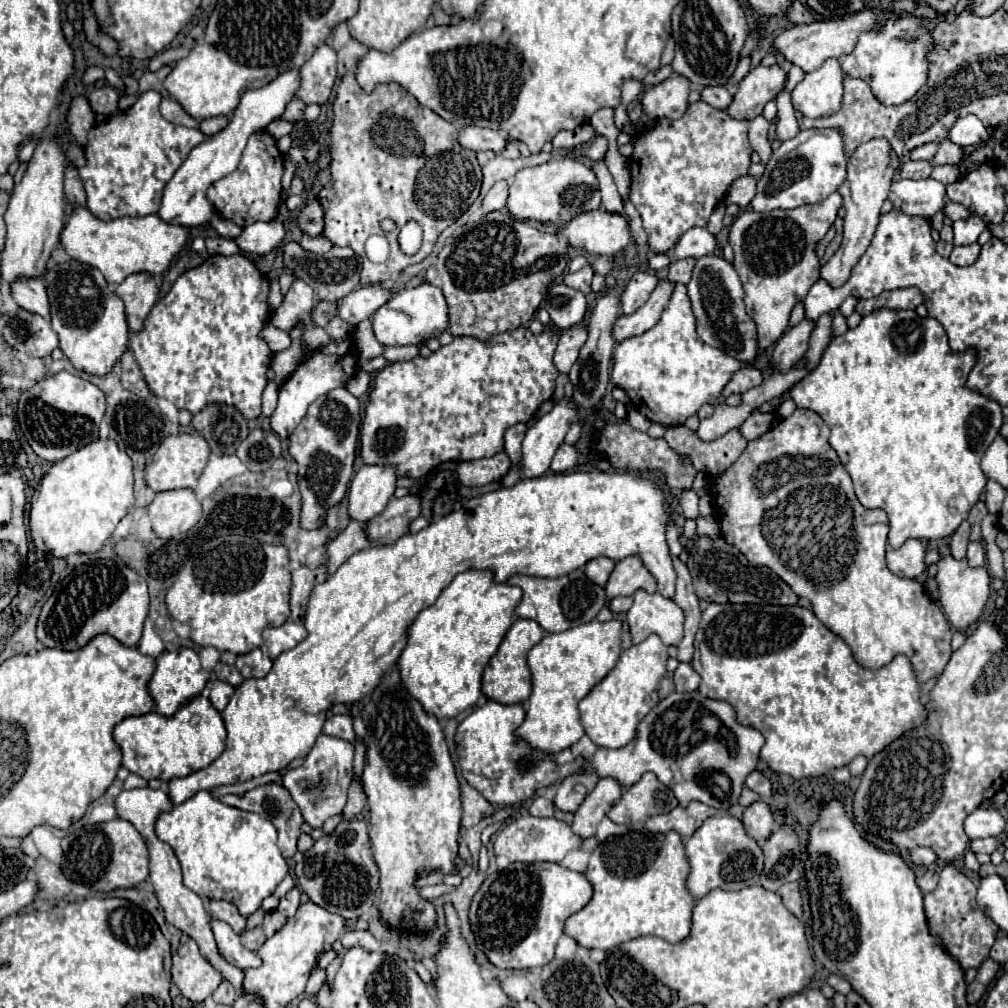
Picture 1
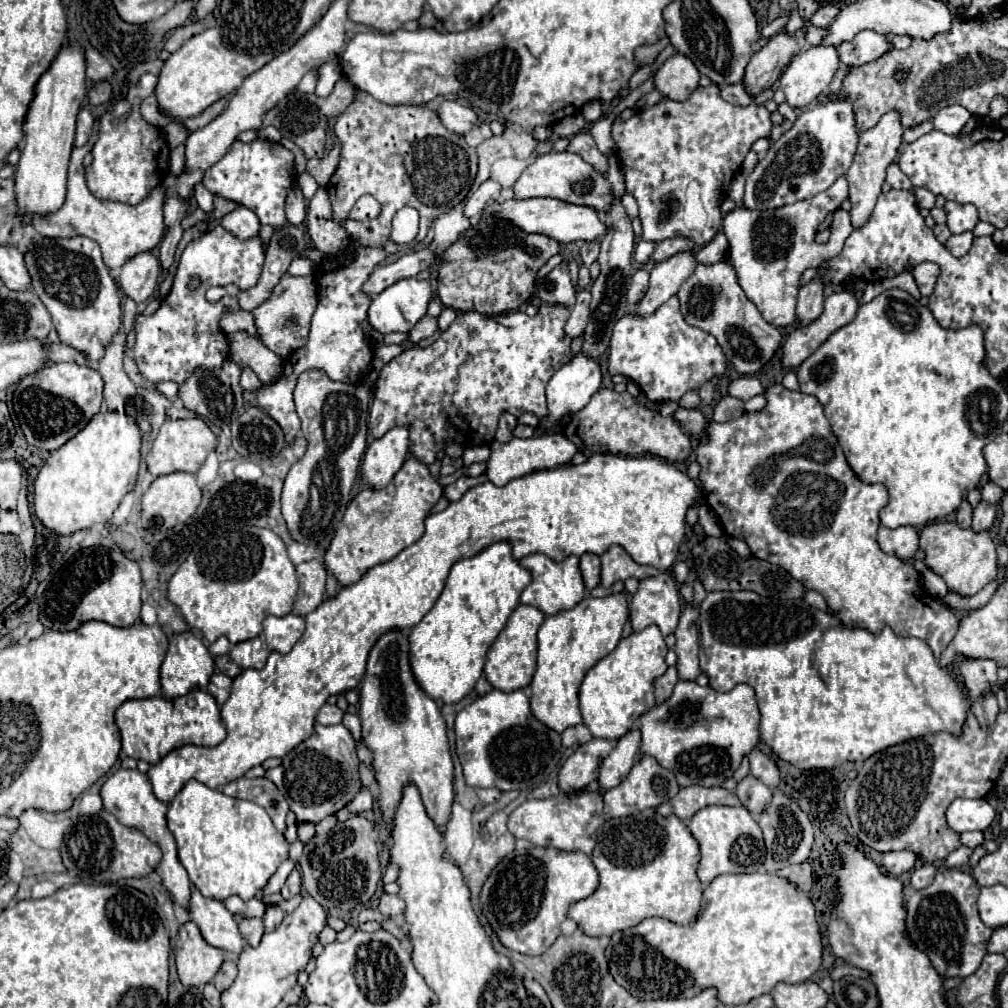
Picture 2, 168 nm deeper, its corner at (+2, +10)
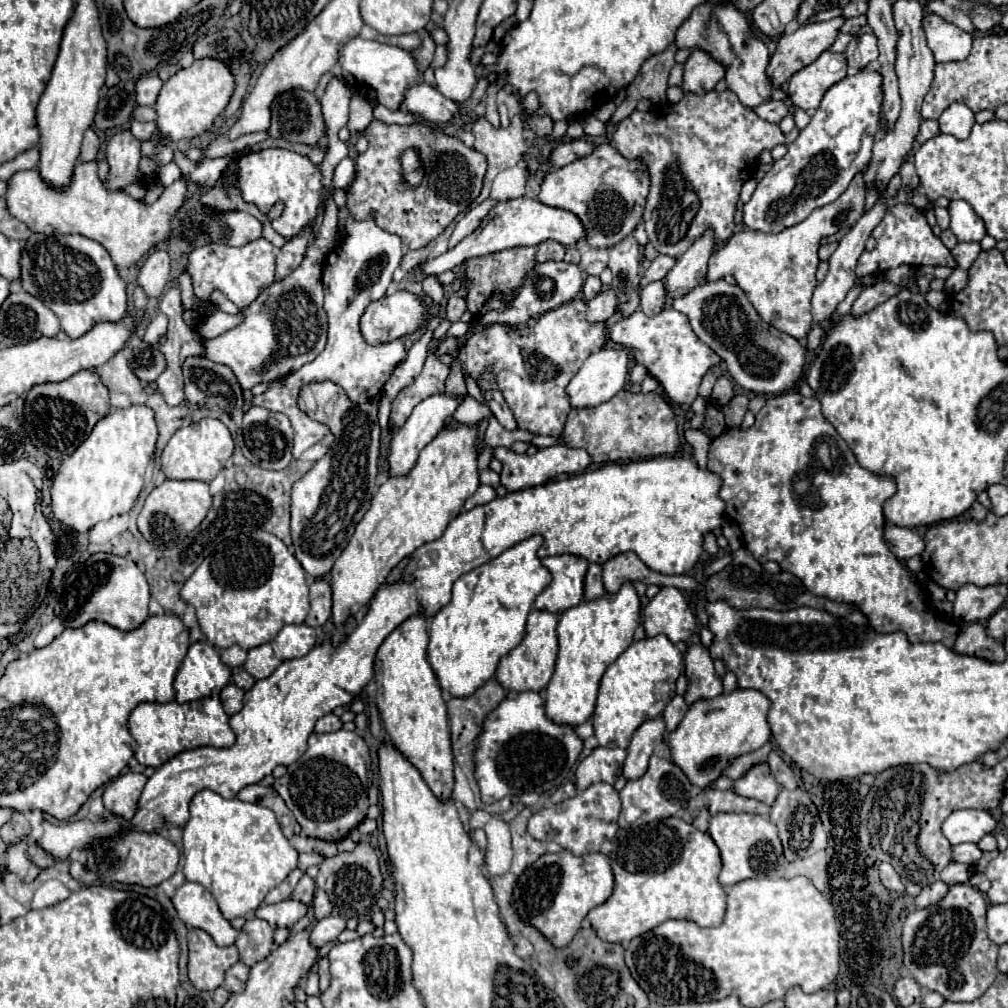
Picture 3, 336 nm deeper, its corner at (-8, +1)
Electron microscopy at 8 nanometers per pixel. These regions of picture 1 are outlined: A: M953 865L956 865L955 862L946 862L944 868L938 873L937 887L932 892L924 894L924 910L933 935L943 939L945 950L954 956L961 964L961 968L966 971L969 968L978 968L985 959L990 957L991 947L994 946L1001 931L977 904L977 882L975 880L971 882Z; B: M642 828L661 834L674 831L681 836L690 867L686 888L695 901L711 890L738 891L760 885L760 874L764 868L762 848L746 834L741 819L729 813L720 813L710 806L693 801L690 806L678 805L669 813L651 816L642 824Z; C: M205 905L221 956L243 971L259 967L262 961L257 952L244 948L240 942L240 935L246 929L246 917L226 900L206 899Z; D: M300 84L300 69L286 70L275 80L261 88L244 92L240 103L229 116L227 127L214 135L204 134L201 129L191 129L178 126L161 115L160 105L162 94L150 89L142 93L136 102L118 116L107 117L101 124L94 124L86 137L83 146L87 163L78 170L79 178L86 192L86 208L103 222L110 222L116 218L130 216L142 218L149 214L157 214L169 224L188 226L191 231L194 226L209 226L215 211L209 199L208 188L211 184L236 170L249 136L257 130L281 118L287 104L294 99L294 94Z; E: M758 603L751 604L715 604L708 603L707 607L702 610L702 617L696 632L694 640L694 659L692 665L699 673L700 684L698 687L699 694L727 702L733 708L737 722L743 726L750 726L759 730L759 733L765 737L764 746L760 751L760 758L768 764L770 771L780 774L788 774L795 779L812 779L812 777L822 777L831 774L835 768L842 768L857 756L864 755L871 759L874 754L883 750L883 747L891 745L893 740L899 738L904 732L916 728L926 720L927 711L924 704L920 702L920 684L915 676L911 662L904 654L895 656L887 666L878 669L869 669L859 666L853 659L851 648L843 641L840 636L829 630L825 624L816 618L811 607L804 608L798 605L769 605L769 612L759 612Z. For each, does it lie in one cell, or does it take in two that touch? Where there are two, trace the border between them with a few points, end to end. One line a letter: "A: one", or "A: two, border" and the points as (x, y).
A: one
B: two, border (718, 812), (711, 815), (684, 841)
C: two, border (210, 919), (224, 921), (239, 935)
D: two, border (212, 136), (196, 145), (166, 181), (162, 188), (160, 204), (156, 213)
E: one

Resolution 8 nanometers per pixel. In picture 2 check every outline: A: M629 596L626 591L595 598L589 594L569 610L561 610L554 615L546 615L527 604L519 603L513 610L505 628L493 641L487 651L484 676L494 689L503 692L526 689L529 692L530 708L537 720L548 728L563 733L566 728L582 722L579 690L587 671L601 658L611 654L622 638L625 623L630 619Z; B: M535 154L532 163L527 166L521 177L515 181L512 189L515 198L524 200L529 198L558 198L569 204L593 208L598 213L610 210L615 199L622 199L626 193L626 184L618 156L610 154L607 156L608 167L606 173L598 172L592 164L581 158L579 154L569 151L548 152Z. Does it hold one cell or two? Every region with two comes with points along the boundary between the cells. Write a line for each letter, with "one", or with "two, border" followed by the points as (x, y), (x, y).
A: two, border (546, 615), (536, 633), (536, 665), (528, 690)
B: one

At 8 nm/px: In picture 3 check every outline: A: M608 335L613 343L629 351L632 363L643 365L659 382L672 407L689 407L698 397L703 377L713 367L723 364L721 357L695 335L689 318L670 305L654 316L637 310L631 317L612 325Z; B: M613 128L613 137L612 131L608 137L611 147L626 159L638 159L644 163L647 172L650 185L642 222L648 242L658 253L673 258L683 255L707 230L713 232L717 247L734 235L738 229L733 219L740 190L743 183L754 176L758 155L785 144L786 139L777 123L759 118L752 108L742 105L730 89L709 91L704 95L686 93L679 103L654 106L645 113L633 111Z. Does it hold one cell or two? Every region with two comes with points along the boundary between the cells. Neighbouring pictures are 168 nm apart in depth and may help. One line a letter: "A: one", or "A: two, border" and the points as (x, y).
A: one
B: one

